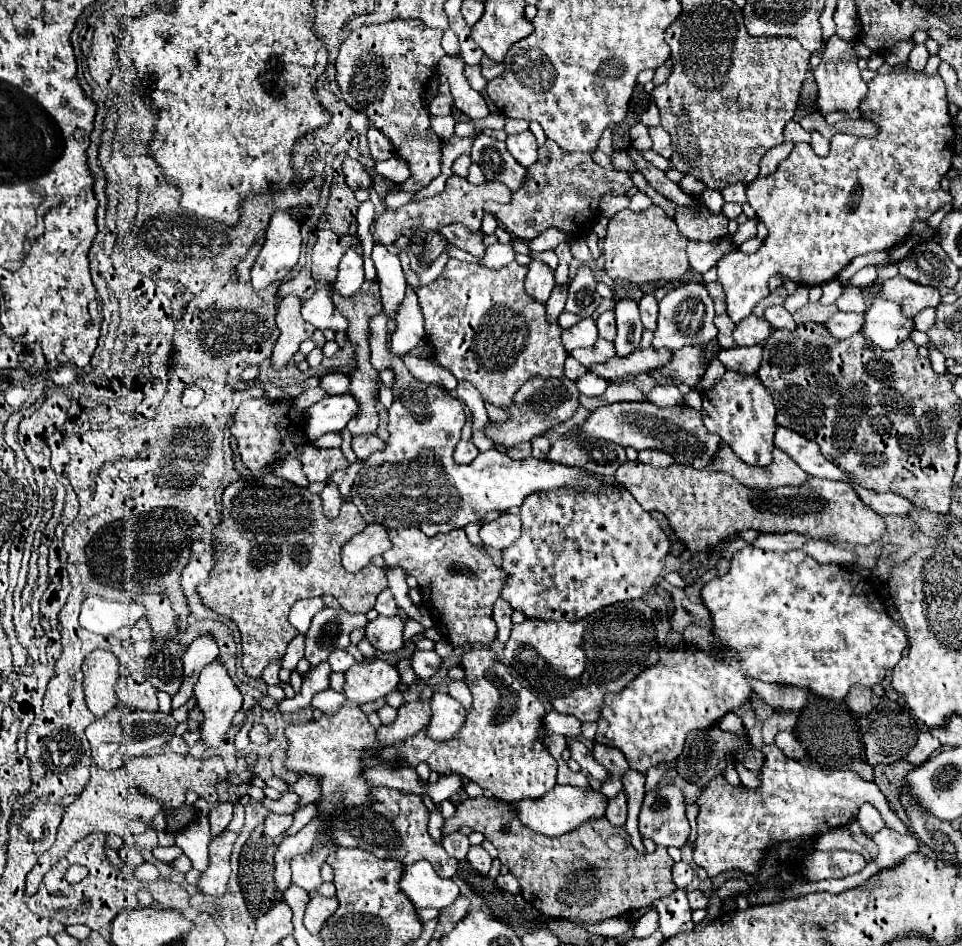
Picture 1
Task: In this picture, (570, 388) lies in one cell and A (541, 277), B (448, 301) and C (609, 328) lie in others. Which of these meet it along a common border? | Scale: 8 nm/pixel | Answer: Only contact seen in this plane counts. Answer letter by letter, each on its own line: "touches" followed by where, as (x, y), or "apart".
A: apart
B: touches (528, 381)
C: apart

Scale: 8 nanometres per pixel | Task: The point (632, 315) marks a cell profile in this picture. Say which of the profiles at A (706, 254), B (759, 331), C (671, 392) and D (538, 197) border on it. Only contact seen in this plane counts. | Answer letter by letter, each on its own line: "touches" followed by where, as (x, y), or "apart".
A: apart
B: apart
C: apart
D: apart

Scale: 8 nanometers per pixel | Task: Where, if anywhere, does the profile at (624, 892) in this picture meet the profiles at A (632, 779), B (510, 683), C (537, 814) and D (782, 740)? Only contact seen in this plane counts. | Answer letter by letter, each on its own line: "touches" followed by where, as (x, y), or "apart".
A: touches (631, 843)
B: touches (500, 800)
C: touches (542, 833)
D: apart

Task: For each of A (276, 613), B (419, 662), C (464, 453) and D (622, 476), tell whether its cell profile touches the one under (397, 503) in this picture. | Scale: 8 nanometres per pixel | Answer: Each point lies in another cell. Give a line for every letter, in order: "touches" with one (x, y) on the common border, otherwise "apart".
A: touches (359, 511)
B: apart
C: touches (458, 461)
D: touches (619, 482)

